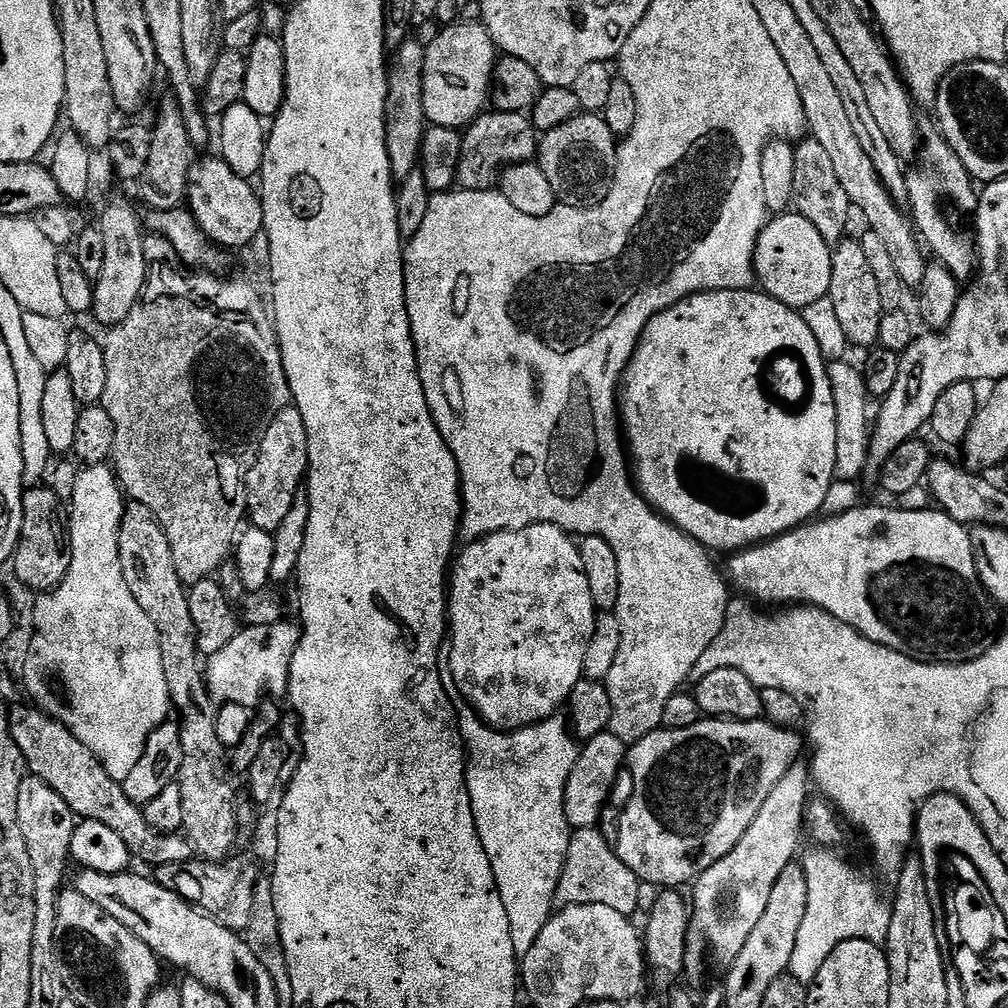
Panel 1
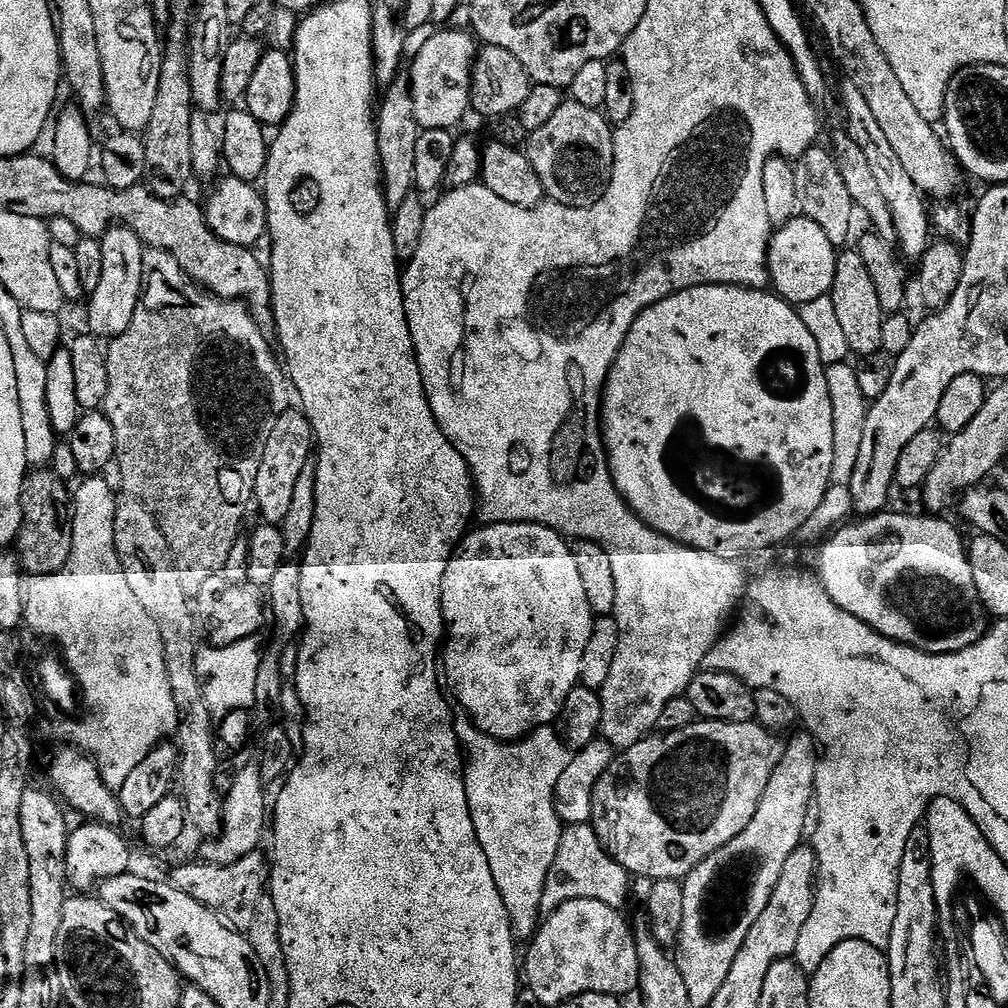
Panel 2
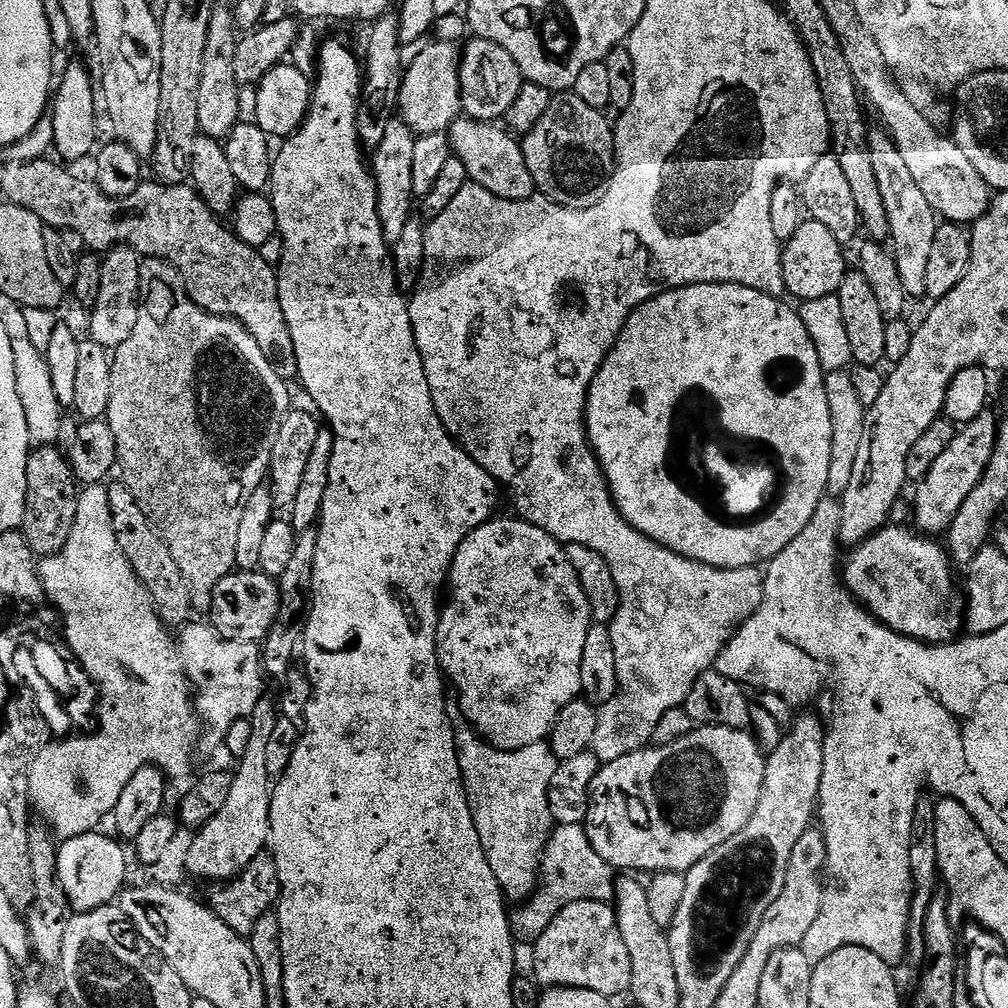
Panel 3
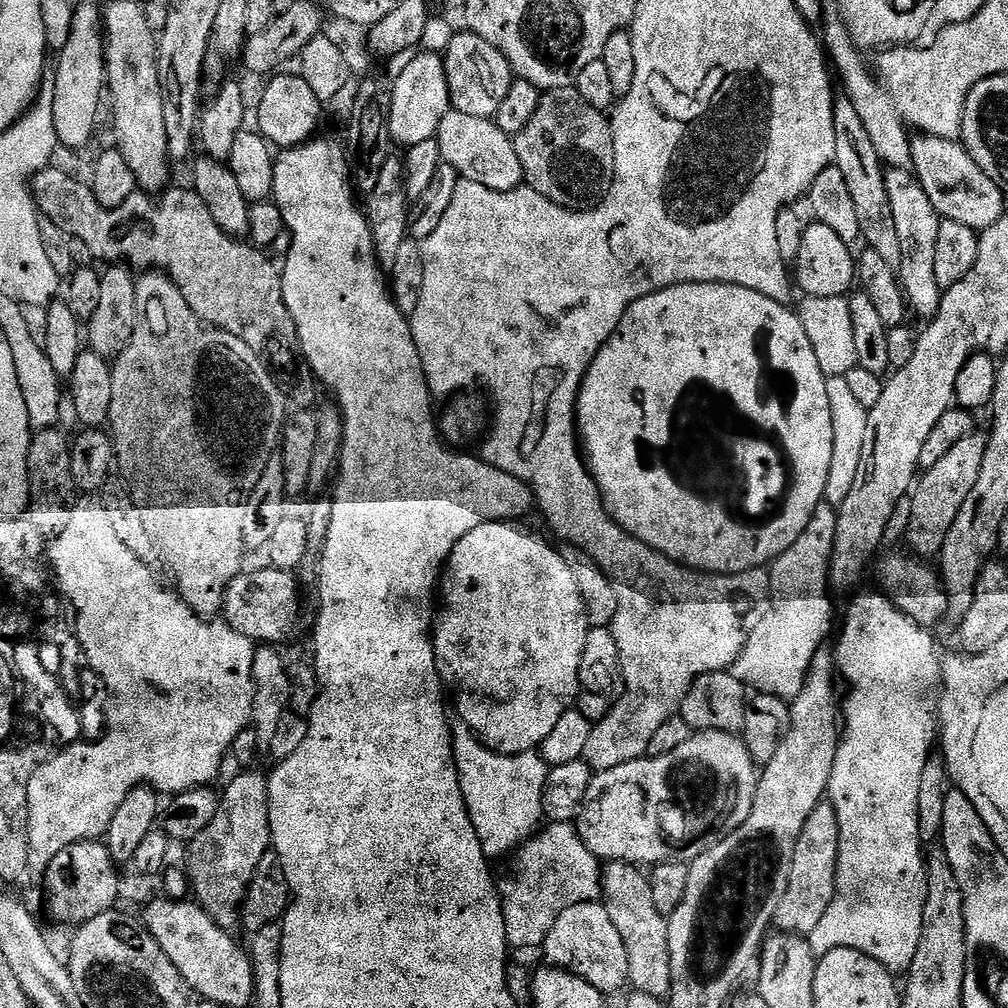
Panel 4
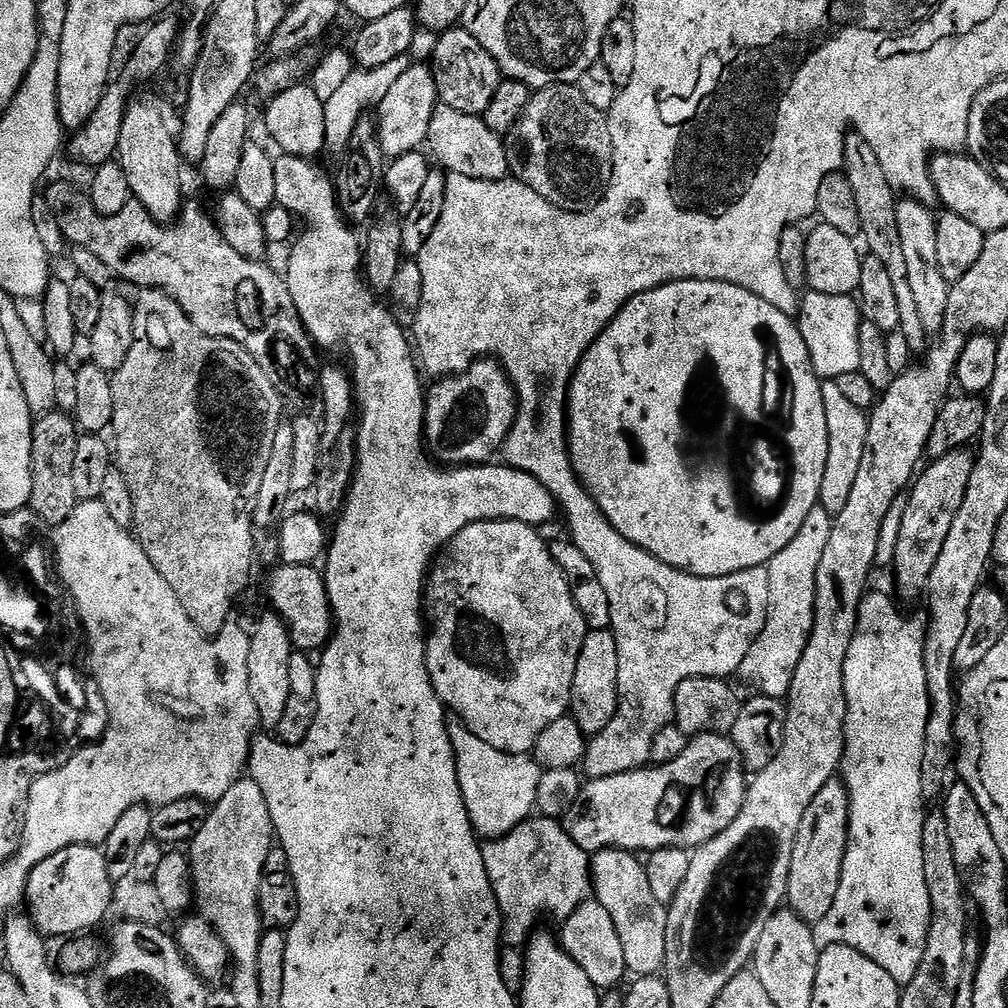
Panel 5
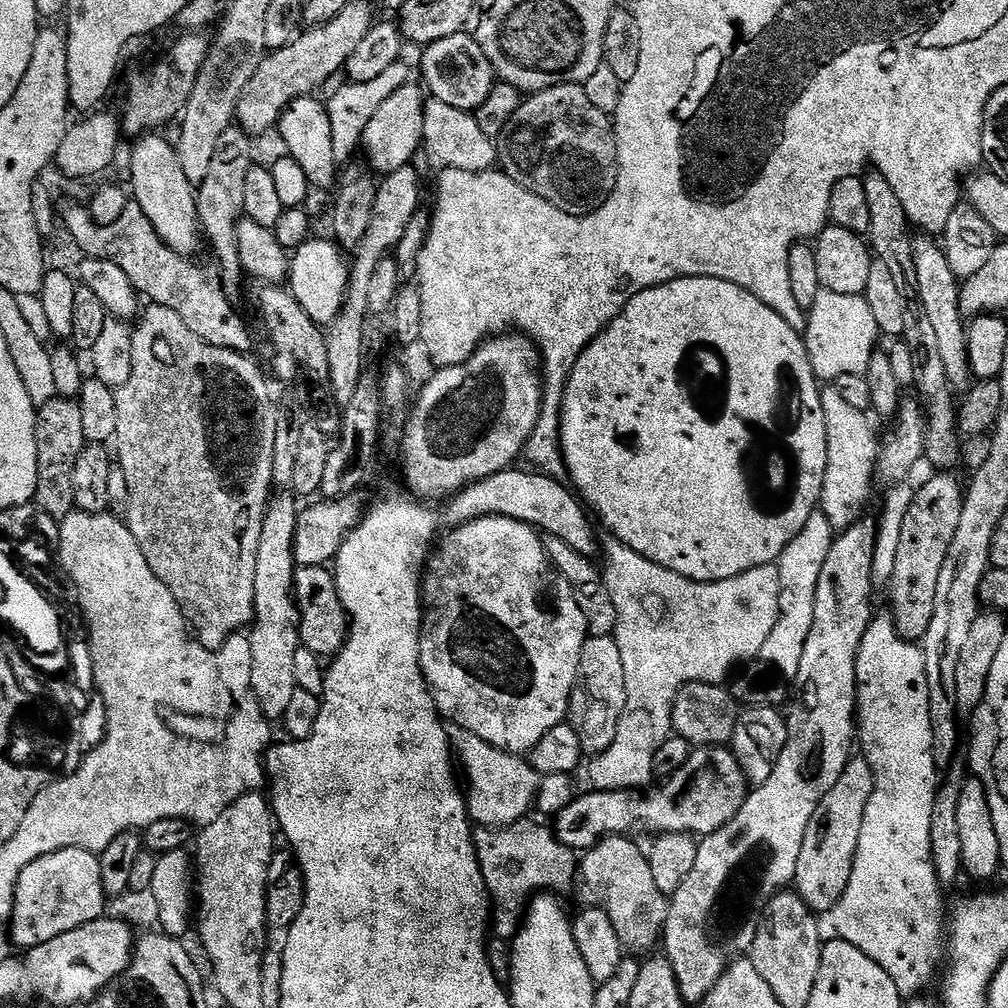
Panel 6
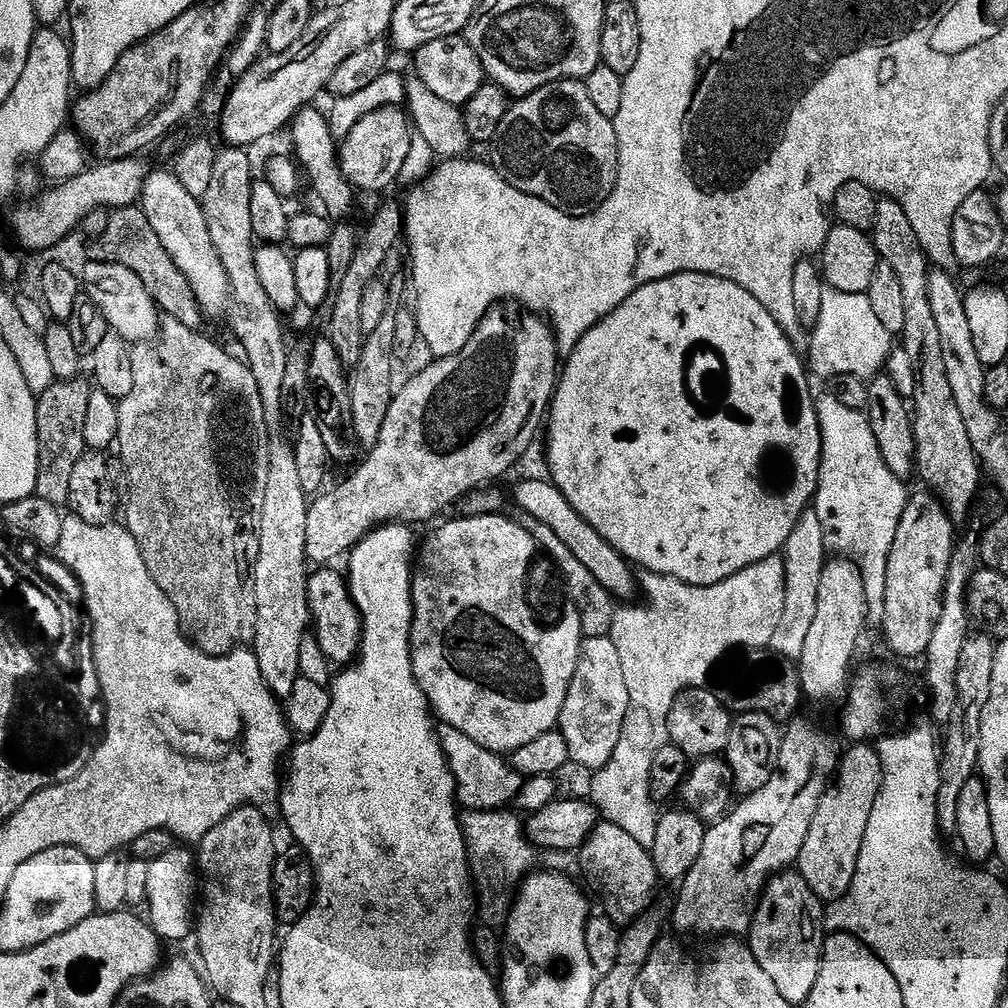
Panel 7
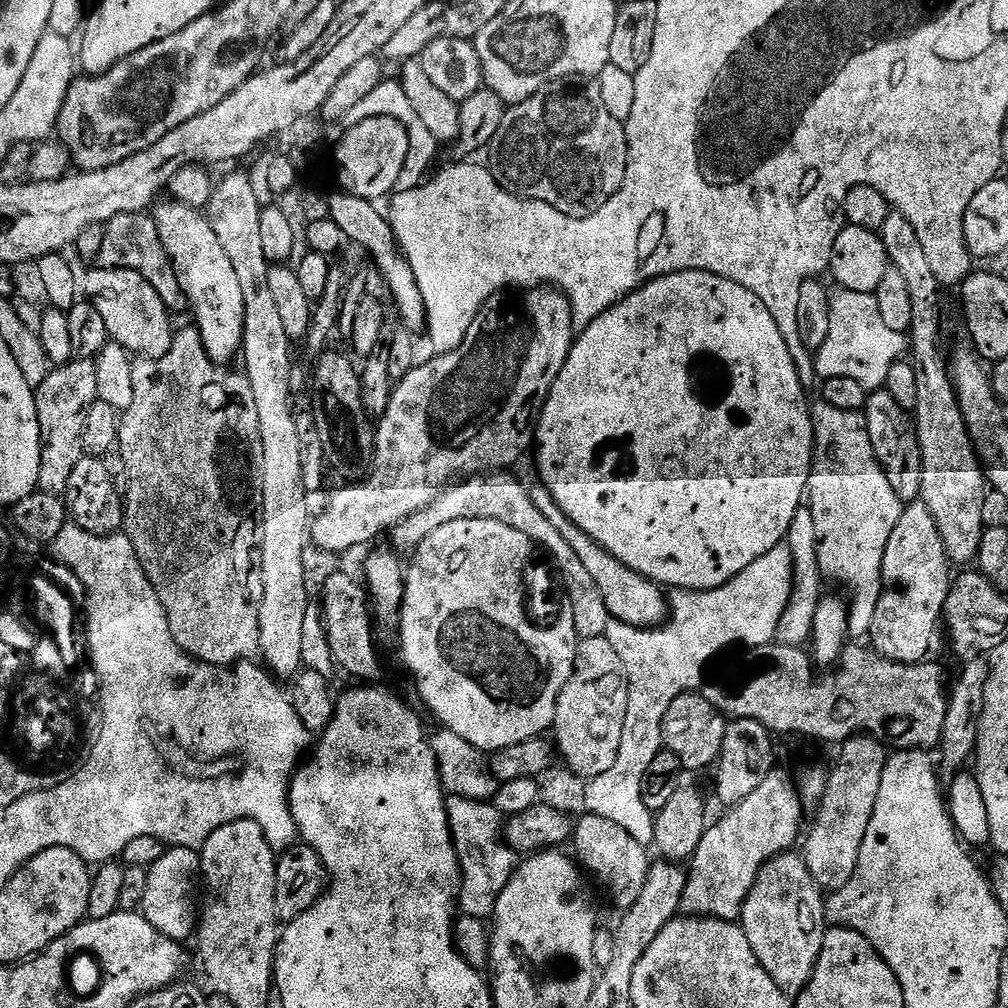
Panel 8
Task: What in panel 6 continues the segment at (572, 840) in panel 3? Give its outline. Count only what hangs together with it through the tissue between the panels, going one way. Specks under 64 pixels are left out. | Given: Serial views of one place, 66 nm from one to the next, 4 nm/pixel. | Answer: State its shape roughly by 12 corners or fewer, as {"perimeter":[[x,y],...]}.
{"perimeter":[[525,818],[477,827],[495,935],[515,940],[537,893],[578,880],[578,856]]}

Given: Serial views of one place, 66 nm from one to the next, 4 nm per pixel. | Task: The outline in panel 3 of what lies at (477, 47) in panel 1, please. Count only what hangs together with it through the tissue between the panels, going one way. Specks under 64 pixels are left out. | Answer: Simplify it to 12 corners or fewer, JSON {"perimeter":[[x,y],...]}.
{"perimeter":[[455,43],[405,67],[398,116],[422,136],[461,115]]}

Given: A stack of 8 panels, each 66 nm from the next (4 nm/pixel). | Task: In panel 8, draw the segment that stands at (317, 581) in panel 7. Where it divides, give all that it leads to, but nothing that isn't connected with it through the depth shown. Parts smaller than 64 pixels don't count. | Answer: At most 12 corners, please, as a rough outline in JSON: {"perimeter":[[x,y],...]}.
{"perimeter":[[348,572],[324,580],[330,650],[357,681],[380,672],[368,589]]}

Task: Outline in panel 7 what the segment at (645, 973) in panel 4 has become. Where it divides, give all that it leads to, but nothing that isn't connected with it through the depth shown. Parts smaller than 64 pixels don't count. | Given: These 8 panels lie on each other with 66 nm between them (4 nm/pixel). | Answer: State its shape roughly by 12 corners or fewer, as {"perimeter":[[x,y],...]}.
{"perimeter":[[597,823],[578,849],[603,911],[627,926],[649,911],[652,853]]}

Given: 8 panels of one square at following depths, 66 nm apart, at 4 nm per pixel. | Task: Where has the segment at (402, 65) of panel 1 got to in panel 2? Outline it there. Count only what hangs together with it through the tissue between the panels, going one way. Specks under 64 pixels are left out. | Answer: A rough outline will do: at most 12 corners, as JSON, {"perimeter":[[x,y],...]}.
{"perimeter":[[401,74],[376,113],[384,201],[414,195],[422,129],[412,85]]}

